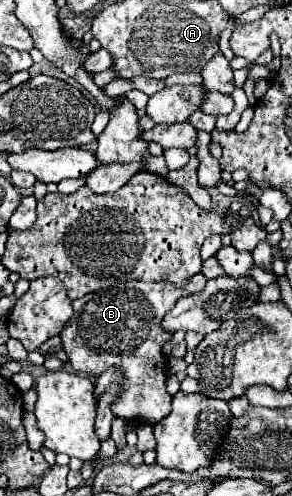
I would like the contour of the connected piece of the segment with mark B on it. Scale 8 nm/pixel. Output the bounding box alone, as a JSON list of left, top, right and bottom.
[60,273,206,425]

